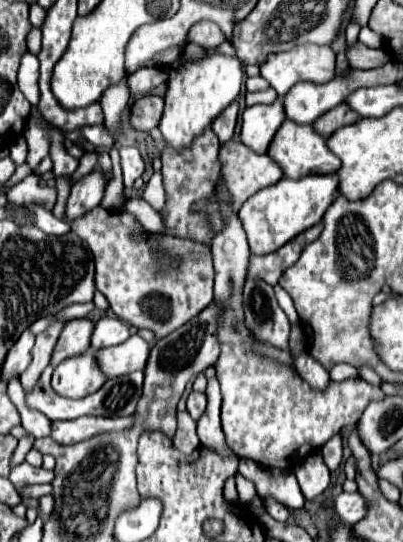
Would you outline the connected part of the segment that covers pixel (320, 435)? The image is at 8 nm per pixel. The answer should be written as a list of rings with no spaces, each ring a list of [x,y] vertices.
[[[223,182],[219,184],[217,194],[225,228],[215,236],[211,252],[215,262],[213,302],[219,306],[217,338],[221,354],[215,362],[215,376],[223,394],[223,432],[229,448],[239,458],[249,458],[265,468],[287,470],[293,466],[293,459],[297,464],[309,452],[321,448],[329,438],[339,434],[343,426],[357,424],[367,402],[385,398],[385,394],[379,390],[379,386],[373,386],[357,376],[343,382],[331,380],[325,390],[317,390],[305,382],[291,364],[283,364],[259,352],[261,346],[269,344],[257,340],[245,326],[243,318],[243,284],[249,264],[247,236],[239,214],[233,210],[231,194]]]

